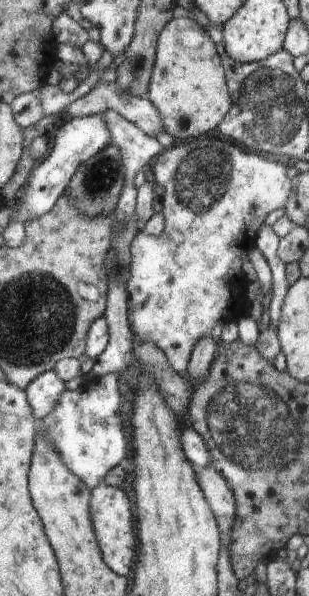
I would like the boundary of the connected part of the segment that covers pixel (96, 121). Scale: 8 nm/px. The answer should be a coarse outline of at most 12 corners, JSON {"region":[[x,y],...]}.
{"region":[[101,114],[68,119],[31,173],[18,218],[49,213],[77,166],[113,141]]}

